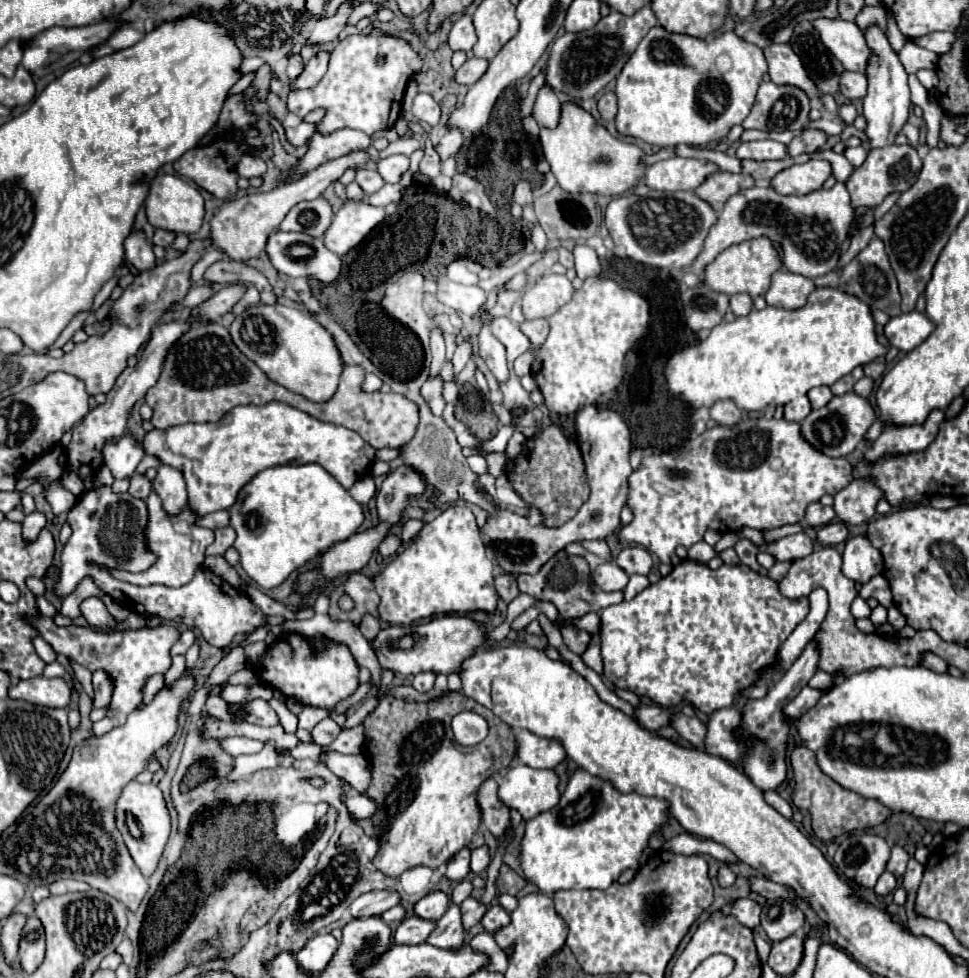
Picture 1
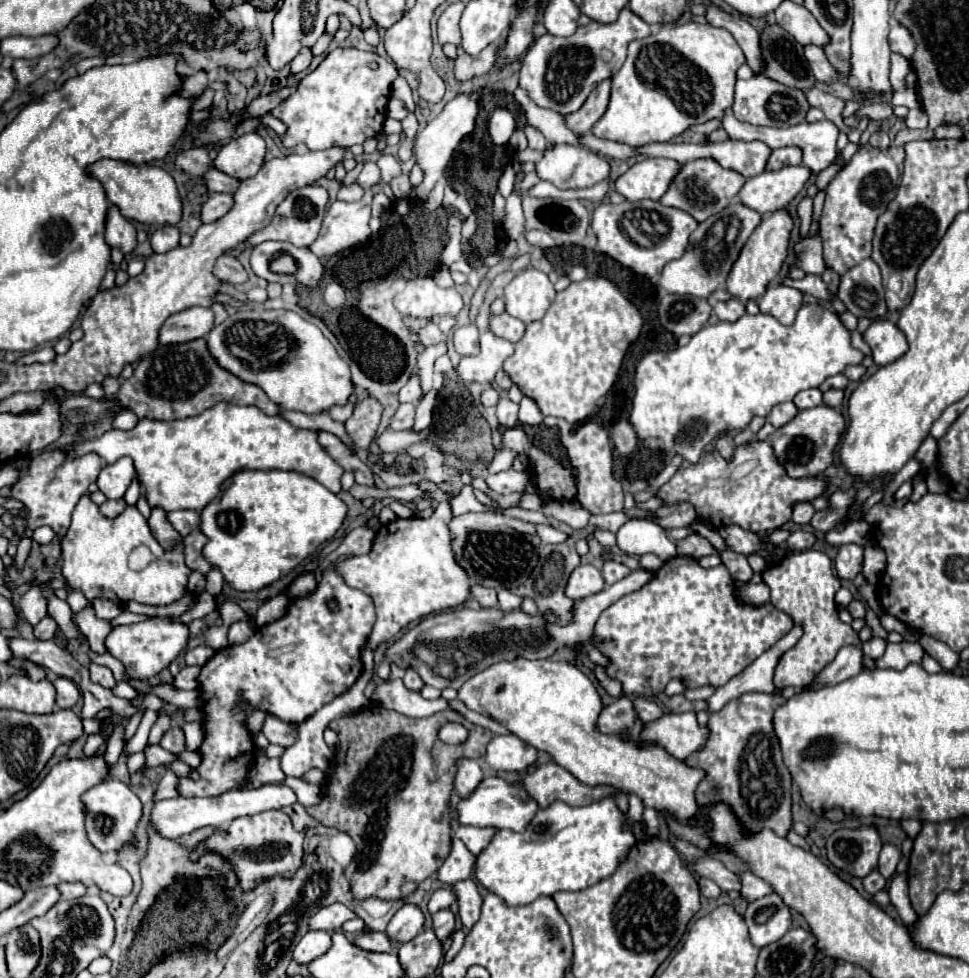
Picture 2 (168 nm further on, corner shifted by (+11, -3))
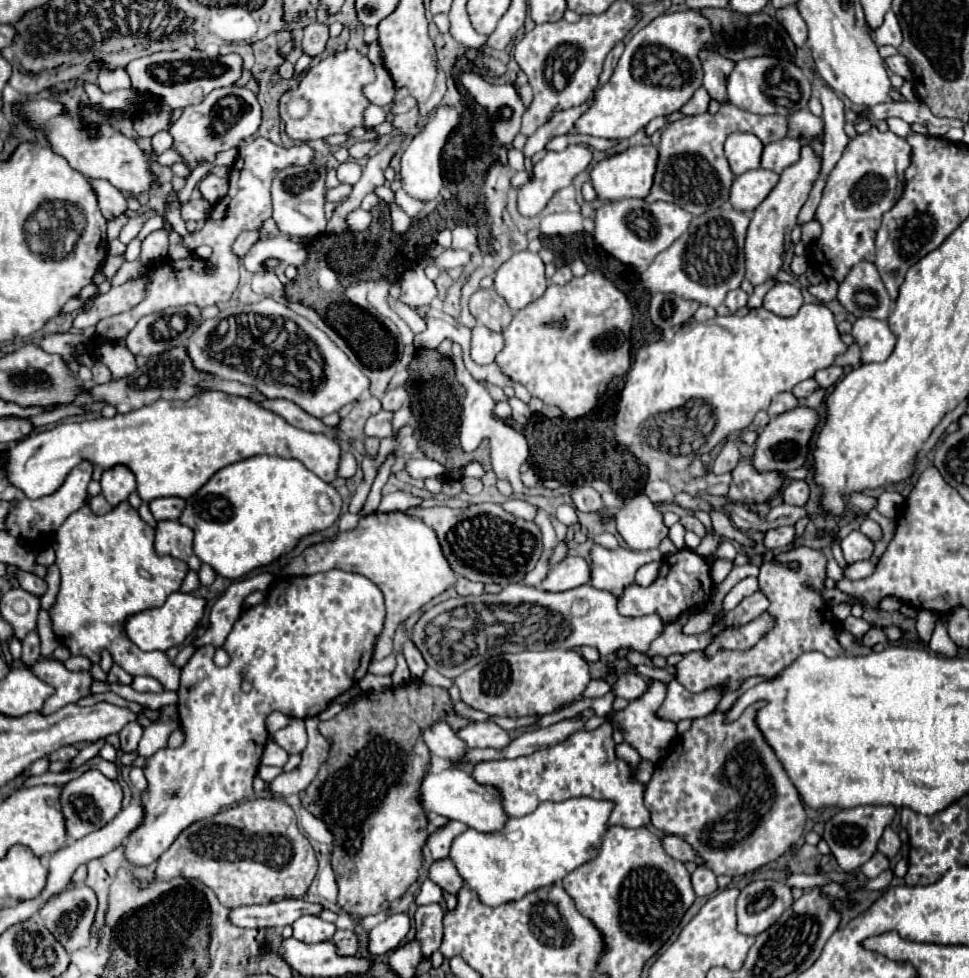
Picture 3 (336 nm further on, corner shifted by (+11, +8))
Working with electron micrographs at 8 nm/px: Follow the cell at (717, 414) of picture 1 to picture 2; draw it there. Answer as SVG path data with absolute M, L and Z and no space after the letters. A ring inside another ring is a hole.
M724 433L716 439L716 451L720 451L726 459L732 457L732 451L734 451L734 439L730 433Z

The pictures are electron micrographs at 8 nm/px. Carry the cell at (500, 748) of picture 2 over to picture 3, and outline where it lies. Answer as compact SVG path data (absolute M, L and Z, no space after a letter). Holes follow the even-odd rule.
M472 722L456 732L456 736L472 748L504 748L510 744L510 736L498 724Z

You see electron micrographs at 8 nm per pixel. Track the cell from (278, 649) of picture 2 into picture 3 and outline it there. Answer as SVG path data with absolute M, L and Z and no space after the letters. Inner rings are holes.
M344 570L290 576L280 578L276 586L272 584L266 590L264 602L244 610L234 622L232 632L222 644L230 656L228 666L218 666L214 662L214 646L200 646L184 666L178 688L178 718L184 732L184 744L174 750L160 748L156 754L146 758L142 772L148 780L148 788L140 794L144 820L124 842L126 862L134 868L156 862L192 822L214 816L222 808L250 798L254 794L252 780L266 746L264 718L274 710L302 720L318 716L332 700L336 700L336 696L340 696L340 692L358 684L372 662L372 650L384 628L384 618L384 596L366 576ZM244 680L252 684L250 692L242 692L240 684Z

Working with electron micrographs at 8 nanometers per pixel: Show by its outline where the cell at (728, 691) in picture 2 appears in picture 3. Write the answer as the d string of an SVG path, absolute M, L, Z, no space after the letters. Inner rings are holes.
M672 680L668 684L668 696L664 704L658 708L656 716L672 722L680 722L684 718L694 720L700 716L708 716L720 698L722 698L720 690L704 690L700 694L690 694L682 684Z

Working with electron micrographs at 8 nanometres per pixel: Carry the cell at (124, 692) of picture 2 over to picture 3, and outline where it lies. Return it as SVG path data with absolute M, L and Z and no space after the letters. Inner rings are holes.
M136 676L134 682L132 682L132 688L136 692L164 692L164 686L156 680L156 678L150 678L150 676Z

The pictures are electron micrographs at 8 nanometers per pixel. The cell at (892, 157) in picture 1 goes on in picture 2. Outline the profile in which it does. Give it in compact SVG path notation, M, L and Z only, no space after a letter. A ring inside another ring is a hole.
M866 143L854 153L850 163L838 171L832 183L828 183L824 211L820 217L820 235L824 241L824 261L836 273L842 275L862 259L870 257L876 219L896 197L904 157L904 147L890 145L888 149L878 149Z

